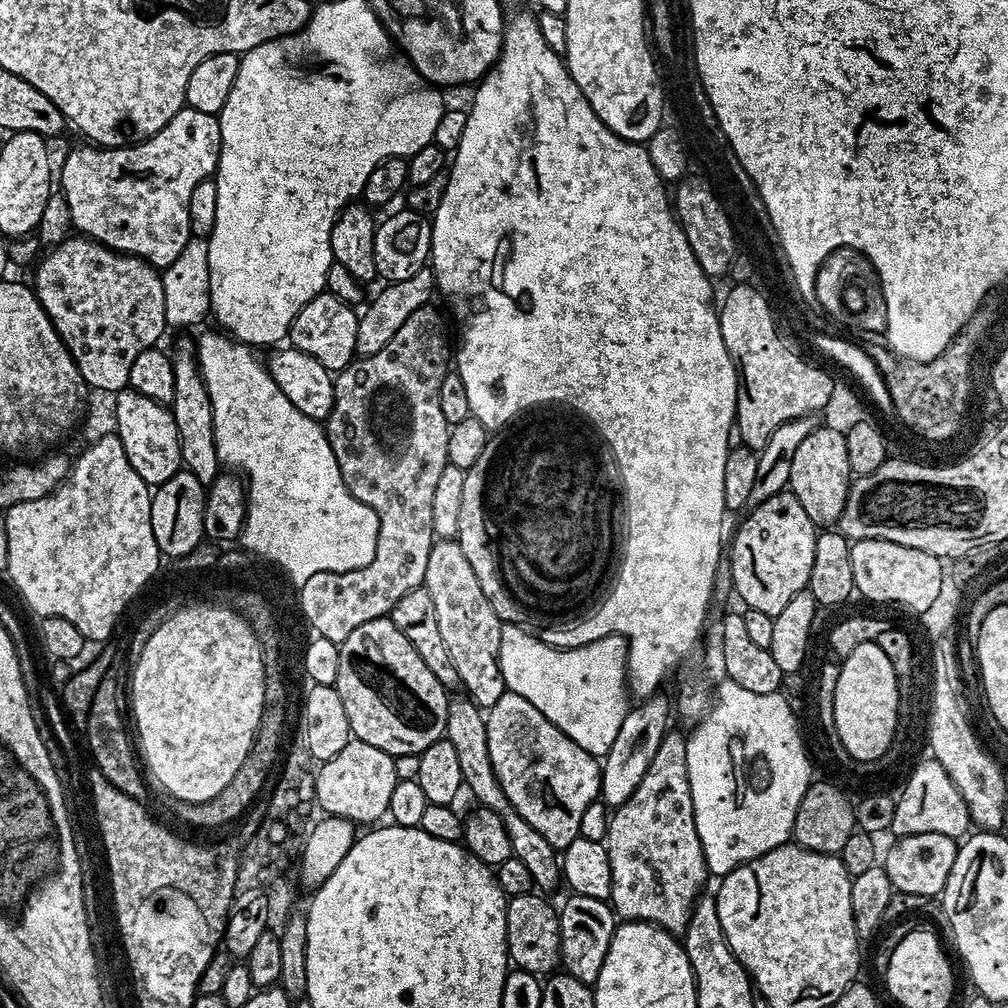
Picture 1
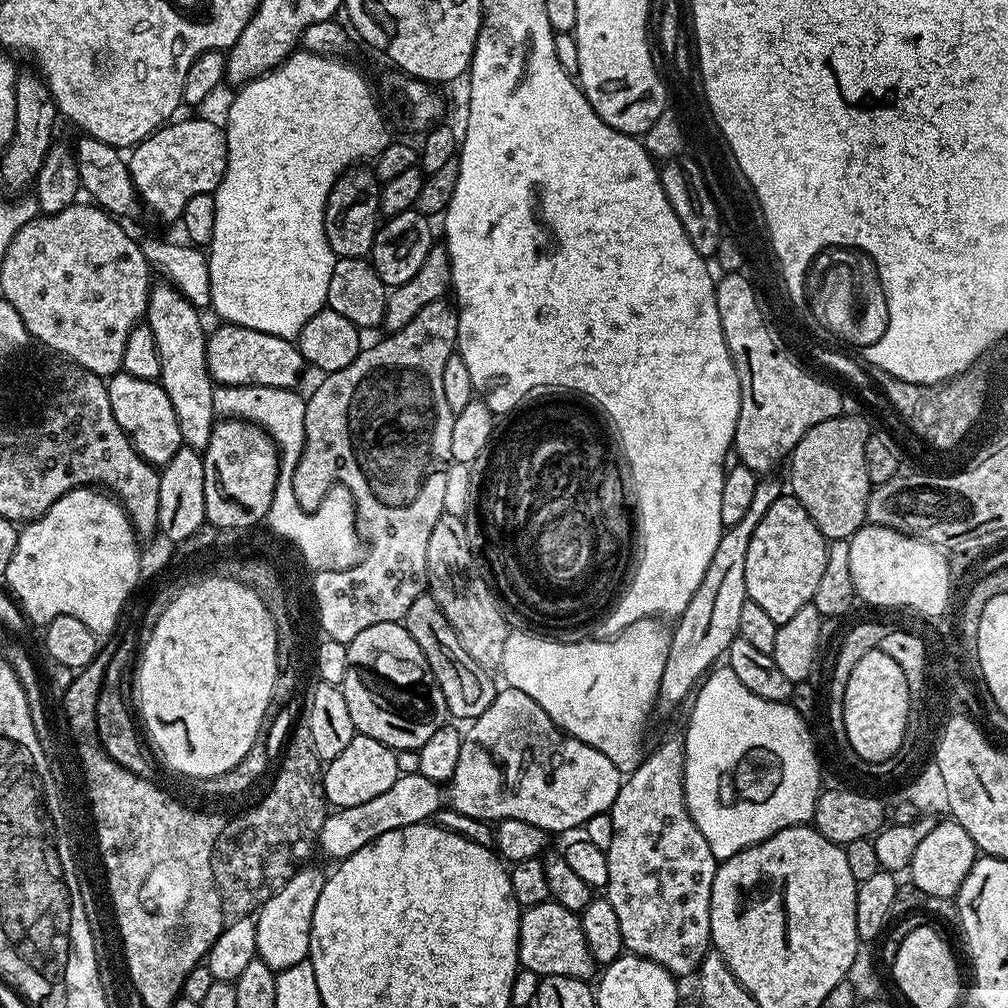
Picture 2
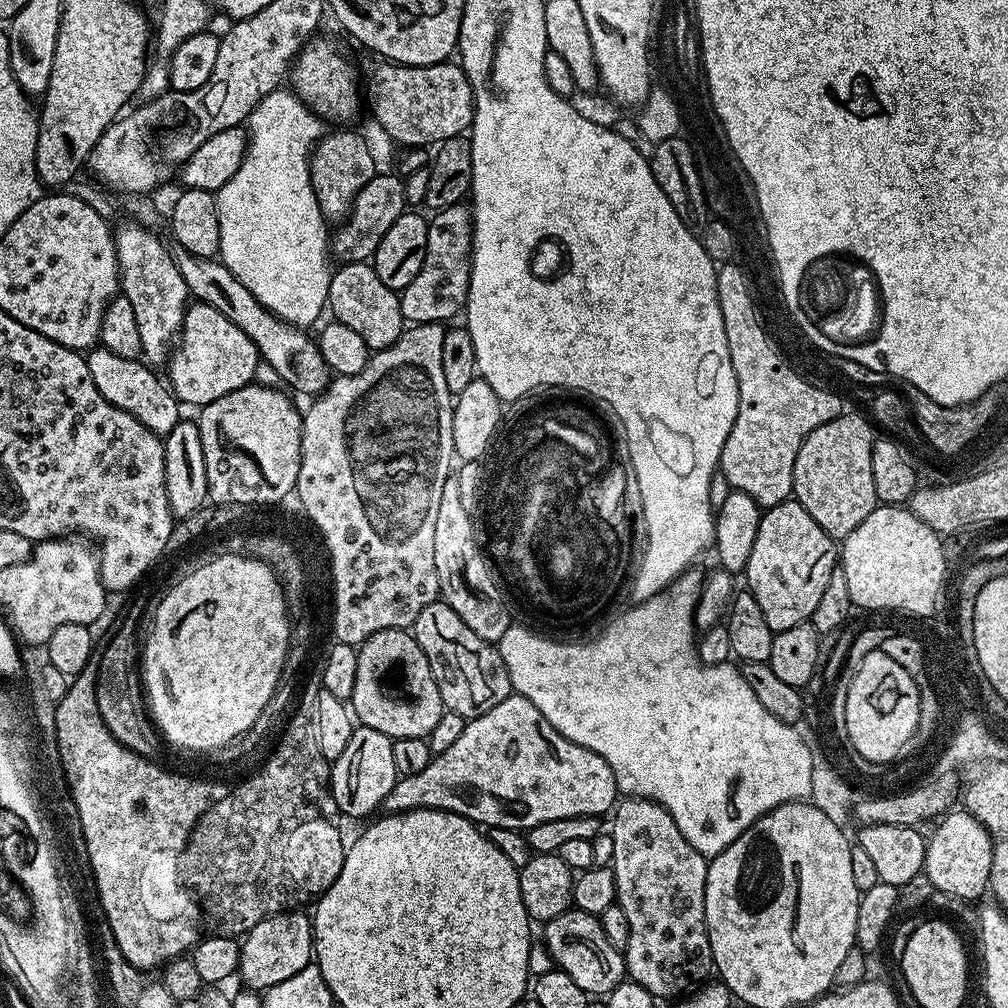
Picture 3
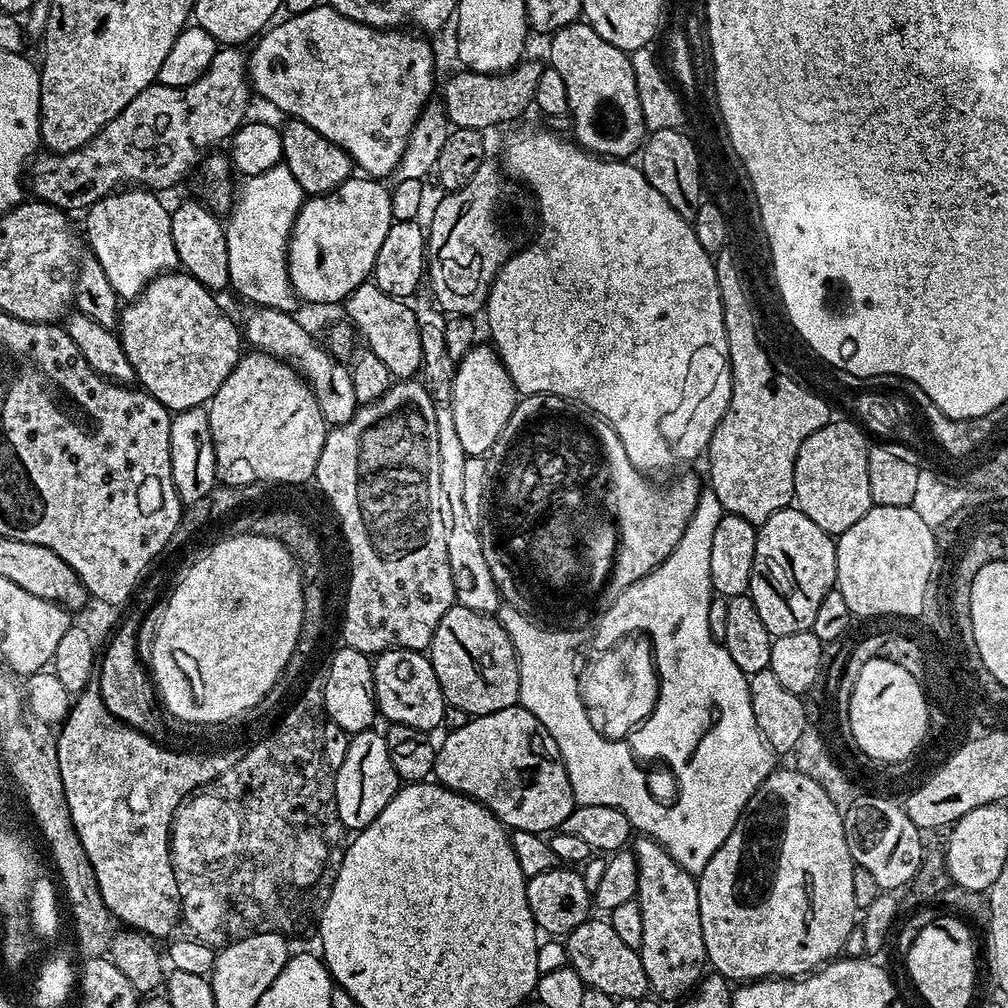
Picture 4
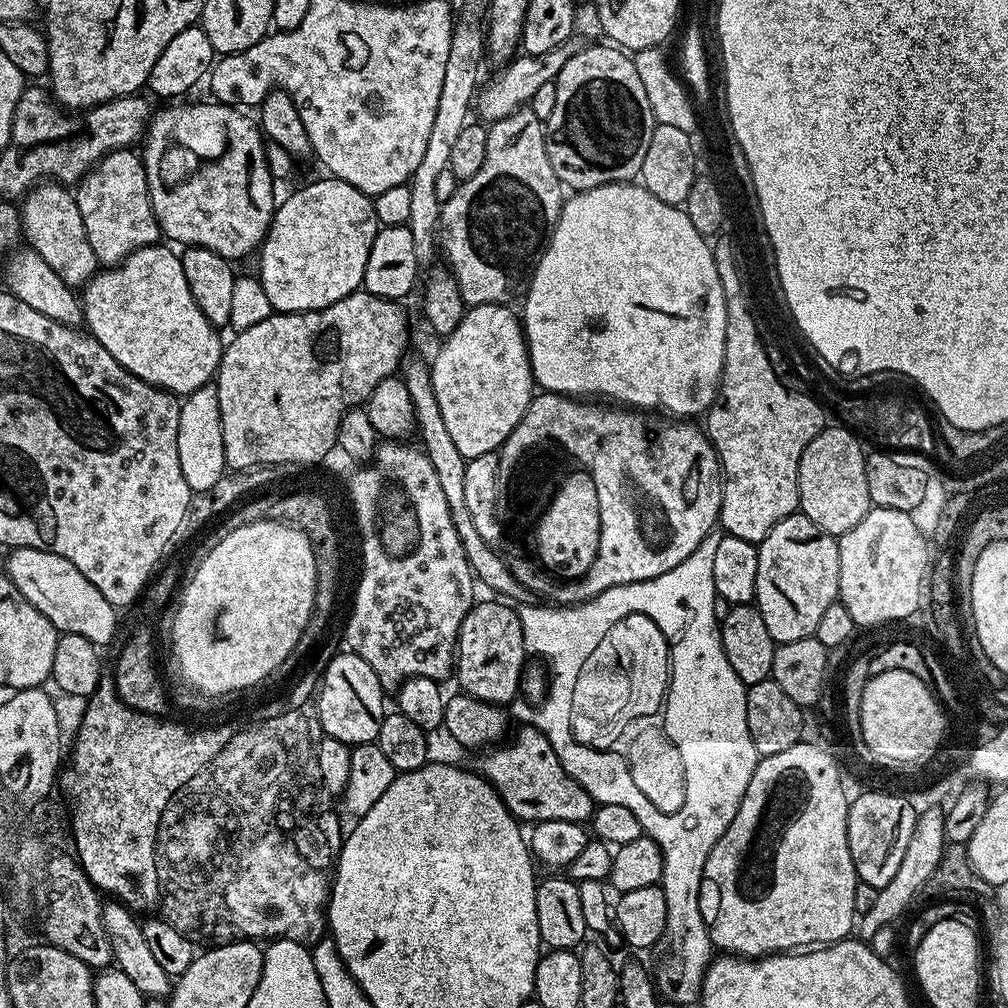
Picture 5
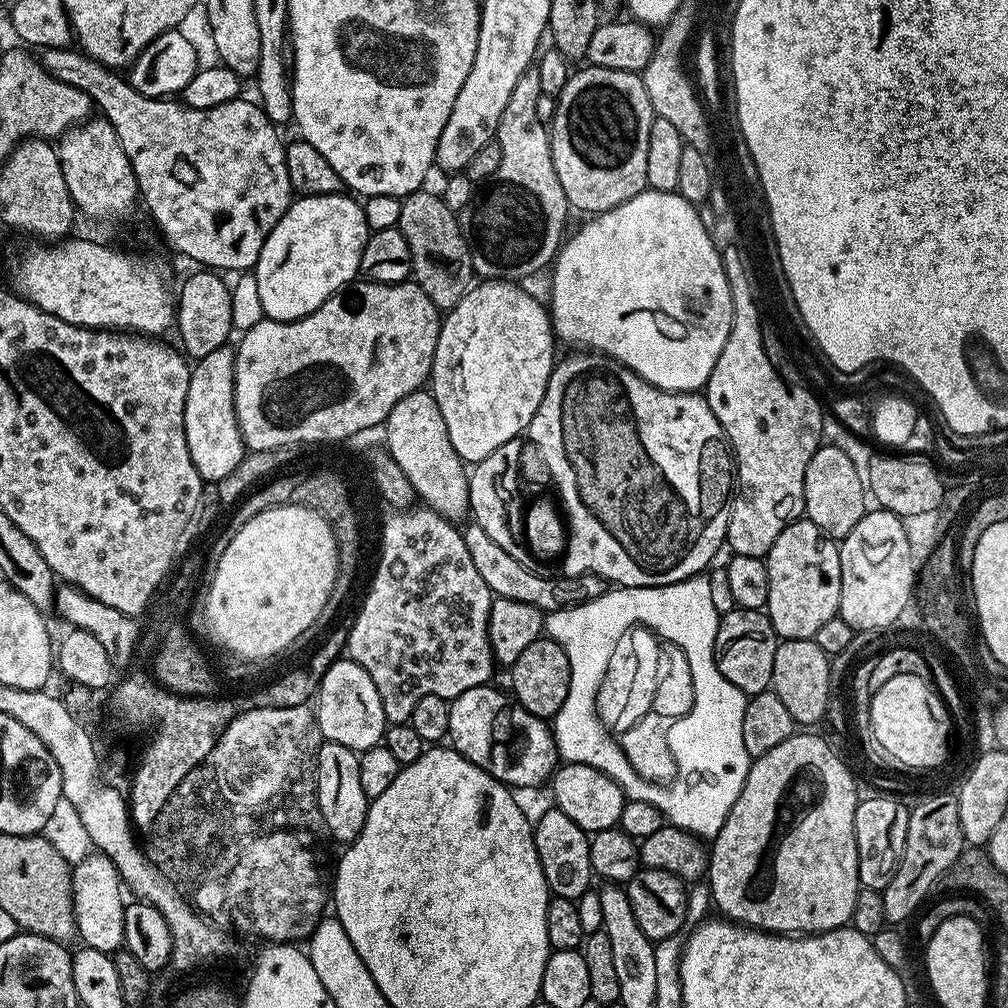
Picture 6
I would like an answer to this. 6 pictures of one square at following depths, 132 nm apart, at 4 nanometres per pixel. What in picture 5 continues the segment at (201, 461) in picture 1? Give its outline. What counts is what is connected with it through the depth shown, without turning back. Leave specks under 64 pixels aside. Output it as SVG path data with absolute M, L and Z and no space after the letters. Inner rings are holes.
M132 148L109 152L87 172L74 192L86 225L86 238L90 238L97 261L104 266L119 264L134 250L157 243L162 236L152 214L144 161L134 153Z

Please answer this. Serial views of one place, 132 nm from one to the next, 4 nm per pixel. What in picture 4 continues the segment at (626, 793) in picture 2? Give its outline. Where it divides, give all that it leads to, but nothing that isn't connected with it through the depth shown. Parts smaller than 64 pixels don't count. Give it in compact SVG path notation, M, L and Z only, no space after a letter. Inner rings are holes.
M637 835L631 841L630 850L638 862L636 900L642 906L642 946L638 951L646 970L648 987L661 1001L676 1002L687 997L696 988L705 975L708 964L706 942L702 942L702 918L698 910L698 880L682 866L678 866L678 862L674 862L667 850L651 836Z

